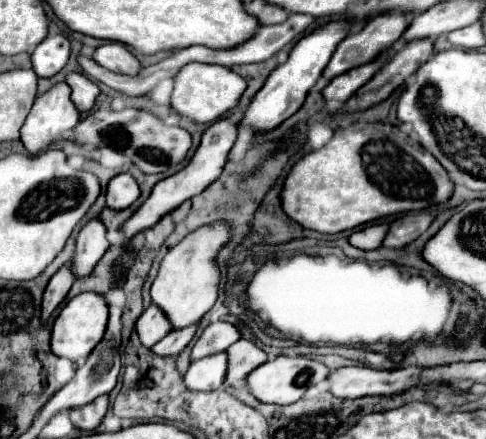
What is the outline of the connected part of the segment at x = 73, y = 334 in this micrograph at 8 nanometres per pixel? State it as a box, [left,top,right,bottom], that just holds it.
[51,292,109,362]

